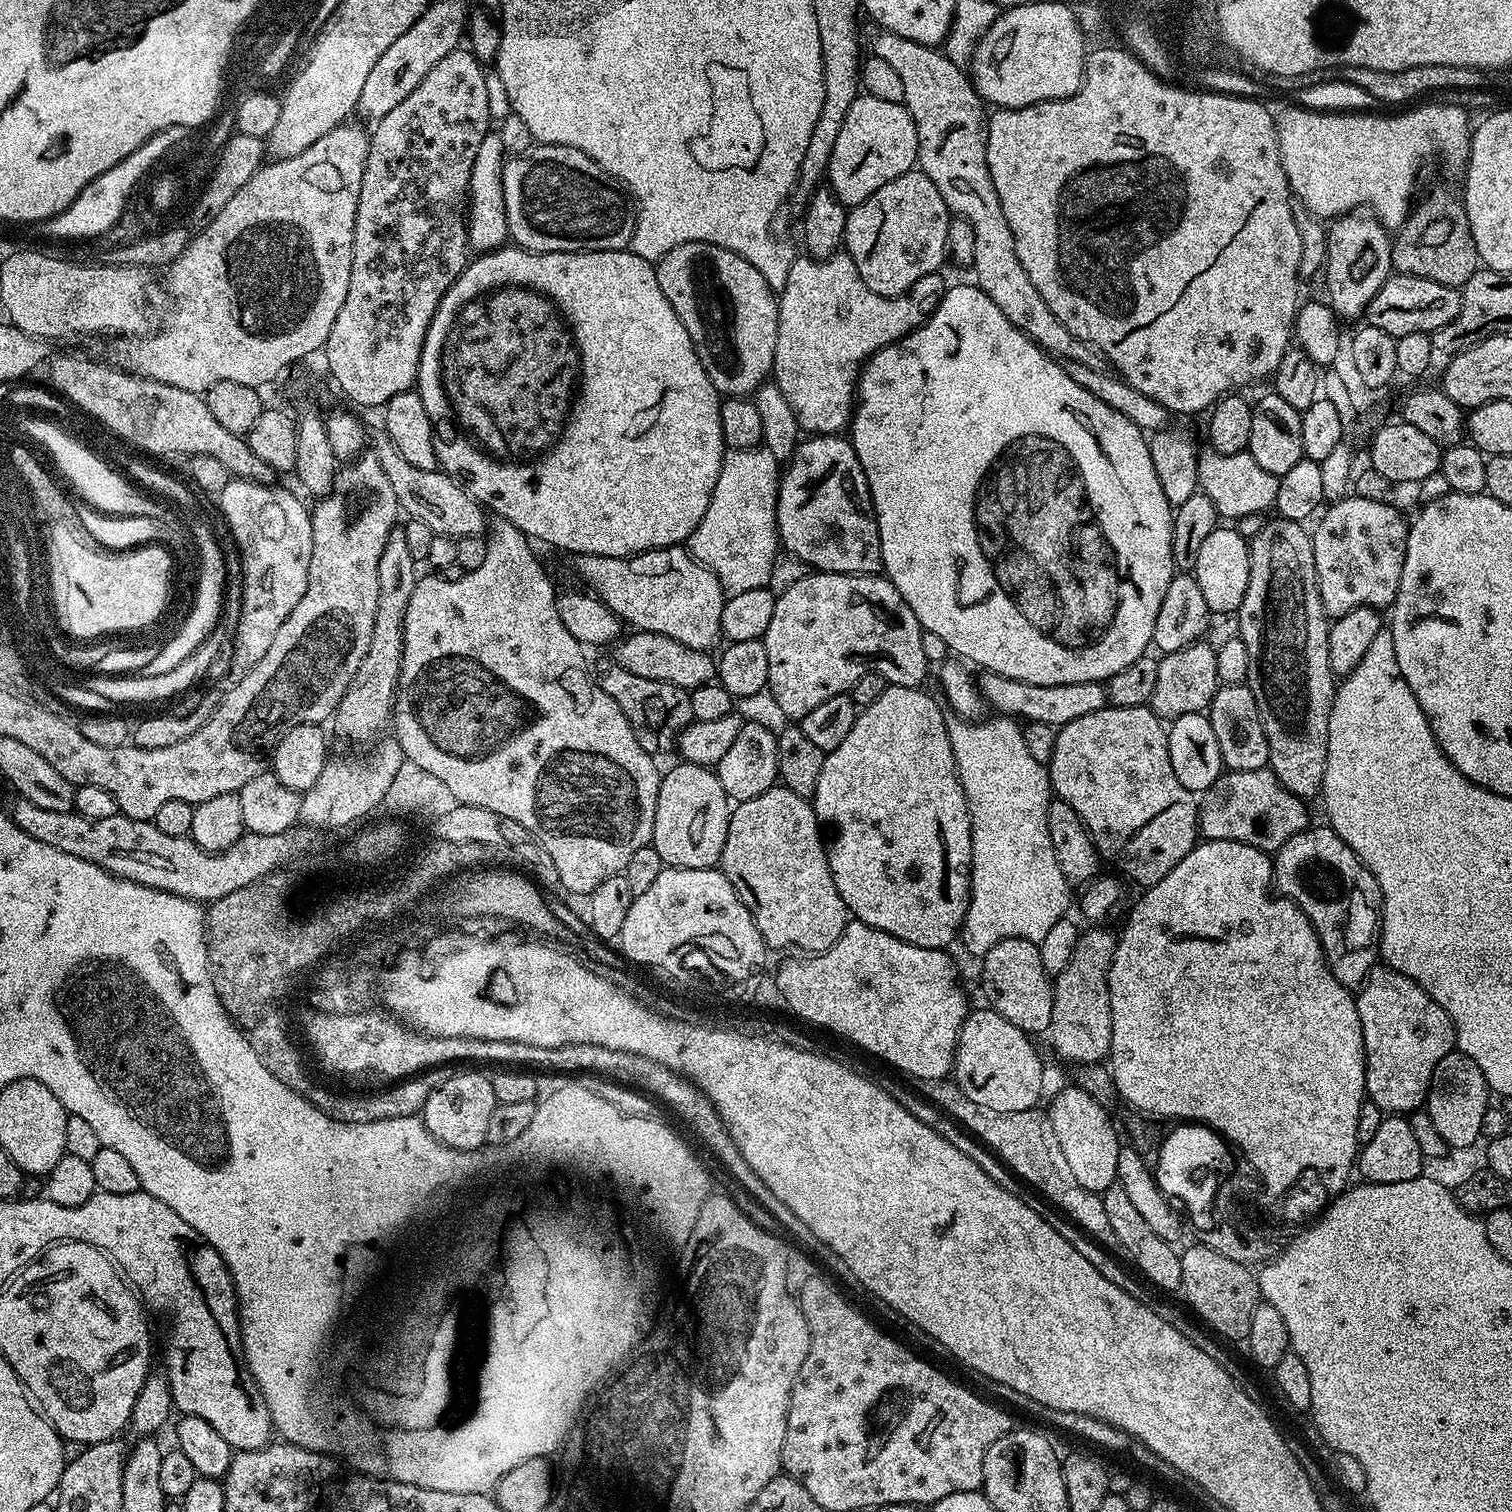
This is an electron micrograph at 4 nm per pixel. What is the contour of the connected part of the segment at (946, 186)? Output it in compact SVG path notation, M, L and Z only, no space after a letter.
M881 31L879 35L880 37L873 42L870 52L871 55L883 58L897 74L902 74L902 86L906 89L903 105L914 118L914 126L918 130L918 154L916 155L916 159L918 161L919 171L924 172L926 178L930 178L930 182L934 182L934 186L938 186L938 194L942 194L942 202L946 202L949 213L952 216L966 218L966 222L970 222L970 226L974 226L974 258L972 259L970 268L971 271L976 271L976 277L974 277L975 283L988 295L990 302L994 302L994 306L998 306L998 310L1002 310L1002 314L1006 314L1006 318L1010 318L1010 322L1014 322L1014 326L1018 326L1018 330L1026 333L1034 343L1040 348L1043 348L1050 356L1061 358L1066 362L1082 362L1082 366L1090 366L1090 370L1098 370L1099 372L1109 371L1110 365L1106 354L1102 354L1102 350L1098 350L1093 344L1087 344L1085 340L1078 338L1070 330L1066 330L1066 326L1062 326L1062 322L1058 322L1058 318L1054 318L1054 310L1050 310L1050 306L1046 306L1046 302L1042 302L1042 294L1038 294L1037 288L1034 287L1034 282L1030 282L1030 274L1026 274L1026 269L1022 267L1022 262L1018 262L1018 250L1014 250L1014 234L1010 234L1010 222L1006 222L1006 214L1002 214L1002 202L998 198L998 190L994 190L994 182L990 178L990 170L986 162L986 142L988 141L988 121L986 119L986 111L984 112L986 104L976 92L969 73L961 65L955 64L939 47L910 42L910 38L902 38L893 32Z

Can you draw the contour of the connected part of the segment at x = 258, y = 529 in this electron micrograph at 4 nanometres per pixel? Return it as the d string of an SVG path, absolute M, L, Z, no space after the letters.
M239 478L229 479L228 485L218 493L220 508L224 511L224 520L240 547L240 568L244 571L244 593L240 596L240 617L236 620L236 641L231 641L232 677L233 681L247 676L249 670L258 666L258 661L266 658L266 650L274 643L278 629L286 618L290 618L290 610L302 602L302 594L306 594L306 582L310 570L310 554L312 553L312 518L309 509L292 492L284 488L276 488L272 484L256 484L252 480Z

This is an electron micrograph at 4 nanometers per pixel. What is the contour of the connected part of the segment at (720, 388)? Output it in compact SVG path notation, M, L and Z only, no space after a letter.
M690 242L670 250L655 265L658 286L666 294L666 302L674 306L674 314L686 326L686 334L696 347L698 358L721 397L751 397L763 386L772 374L774 342L778 342L777 293L758 274L756 265L738 253L706 242Z

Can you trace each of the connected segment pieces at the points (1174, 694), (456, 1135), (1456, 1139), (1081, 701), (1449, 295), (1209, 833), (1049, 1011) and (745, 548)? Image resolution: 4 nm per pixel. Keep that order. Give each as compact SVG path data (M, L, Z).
M1197 642L1159 657L1158 682L1154 682L1150 707L1161 720L1171 722L1182 714L1204 712L1212 703L1216 689L1221 687L1216 648L1204 643Z
M456 1072L437 1083L429 1092L422 1111L428 1132L446 1146L461 1151L476 1150L486 1141L486 1126L496 1105L494 1086L487 1075L480 1072Z
M1454 1050L1436 1064L1432 1082L1428 1086L1426 1110L1430 1114L1430 1122L1434 1122L1434 1127L1438 1129L1438 1134L1442 1134L1449 1149L1468 1148L1476 1139L1481 1139L1482 1118L1486 1118L1486 1110L1490 1107L1488 1096L1490 1097L1490 1089L1482 1070L1478 1070L1478 1062L1474 1062L1466 1053Z
M984 670L979 673L978 685L985 705L989 709L997 708L1001 717L1019 718L1024 722L1037 720L1053 726L1074 722L1074 718L1082 718L1082 714L1094 714L1094 710L1102 710L1109 703L1107 687L1098 680L1034 686L1030 682L1018 682L1014 678Z
M1393 274L1384 283L1382 290L1378 290L1374 298L1370 298L1366 320L1369 325L1394 337L1419 332L1431 334L1442 326L1454 322L1454 318L1458 318L1459 309L1460 292L1457 289L1438 282L1430 282L1426 278Z
M1271 768L1225 771L1215 780L1199 801L1199 835L1204 840L1233 840L1246 846L1254 846L1263 852L1274 854L1294 834L1309 827L1308 808L1303 799L1278 782Z
M1006 938L982 957L982 964L980 980L984 983L987 1007L1002 1014L1002 1018L1018 1026L1018 1030L1029 1034L1047 1033L1054 1014L1054 980L1042 966L1039 943L1026 938Z
M760 446L755 450L725 451L710 506L706 506L702 522L698 522L698 526L688 535L688 551L697 562L705 564L715 574L728 596L742 594L745 590L769 587L768 579L771 578L772 567L776 564L776 548L778 552L781 547L780 538L776 535L776 503L781 475L781 461L776 460L768 448Z

